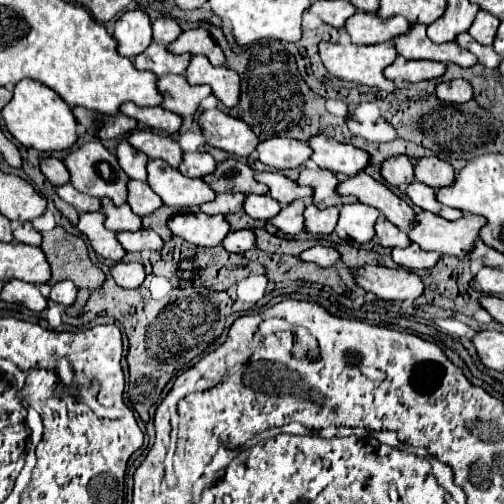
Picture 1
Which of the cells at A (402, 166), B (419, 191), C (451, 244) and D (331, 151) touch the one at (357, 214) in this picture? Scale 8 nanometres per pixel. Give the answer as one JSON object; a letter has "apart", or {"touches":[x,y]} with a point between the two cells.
{"A":"apart","B":"apart","C":"apart","D":"apart"}

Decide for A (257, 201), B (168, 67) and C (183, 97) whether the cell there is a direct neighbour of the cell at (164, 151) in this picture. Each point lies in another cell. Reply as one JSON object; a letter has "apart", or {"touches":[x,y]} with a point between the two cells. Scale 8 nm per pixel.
{"A":"apart","B":"apart","C":"apart"}

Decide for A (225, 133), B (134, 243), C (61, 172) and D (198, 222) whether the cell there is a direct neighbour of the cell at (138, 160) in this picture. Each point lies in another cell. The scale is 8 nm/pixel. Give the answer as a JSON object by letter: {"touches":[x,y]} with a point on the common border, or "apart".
{"A":"apart","B":"apart","C":"apart","D":"apart"}

